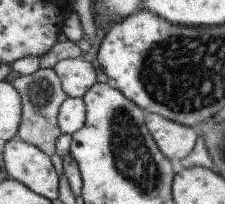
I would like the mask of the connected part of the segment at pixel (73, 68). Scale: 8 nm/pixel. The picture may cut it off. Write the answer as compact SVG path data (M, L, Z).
M82 56L64 59L54 68L60 74L69 97L85 99L88 92L98 83L98 70Z

